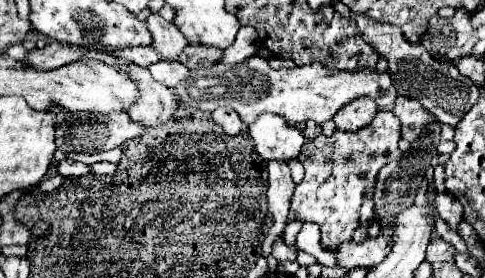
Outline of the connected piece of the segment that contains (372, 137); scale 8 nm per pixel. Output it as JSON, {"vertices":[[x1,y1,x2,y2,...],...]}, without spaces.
{"vertices":[[385,109,379,111,369,125,355,133,335,131,331,137,319,135,313,141,305,141,299,157,305,167,305,177,291,197,289,223,317,223,321,227,321,243,329,251,337,251,341,243,351,241,353,231,359,225,359,209,365,191,375,185,375,175,385,163,401,157,397,147,399,139,401,123,397,123,393,113]]}

